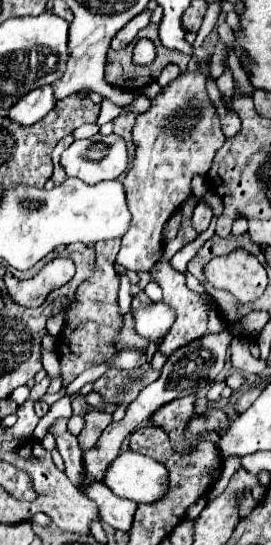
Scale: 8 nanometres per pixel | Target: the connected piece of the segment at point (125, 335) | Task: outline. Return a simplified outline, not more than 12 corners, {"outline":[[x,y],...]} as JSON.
{"outline":[[131,311],[124,316],[114,345],[146,351],[149,341],[136,334]]}

